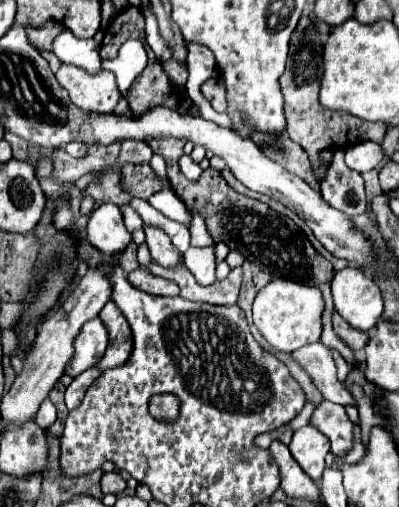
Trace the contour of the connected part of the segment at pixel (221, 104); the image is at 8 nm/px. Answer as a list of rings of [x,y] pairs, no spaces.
[[[213,76],[207,82],[201,84],[201,94],[211,102],[211,106],[217,112],[225,112],[227,110],[227,94],[225,94],[225,84],[221,76]]]

